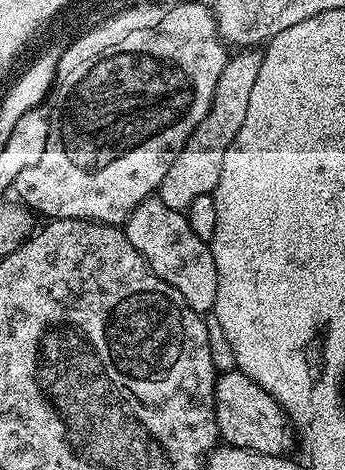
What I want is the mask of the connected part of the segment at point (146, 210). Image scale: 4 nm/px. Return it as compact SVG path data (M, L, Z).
M151 196L143 200L135 210L130 212L124 229L132 248L144 256L144 260L192 308L203 316L209 315L216 304L218 288L218 273L216 272L216 260L210 251L209 242L200 240L196 232L192 232L192 224L188 224L185 213L176 208L168 208L164 200L157 196Z

